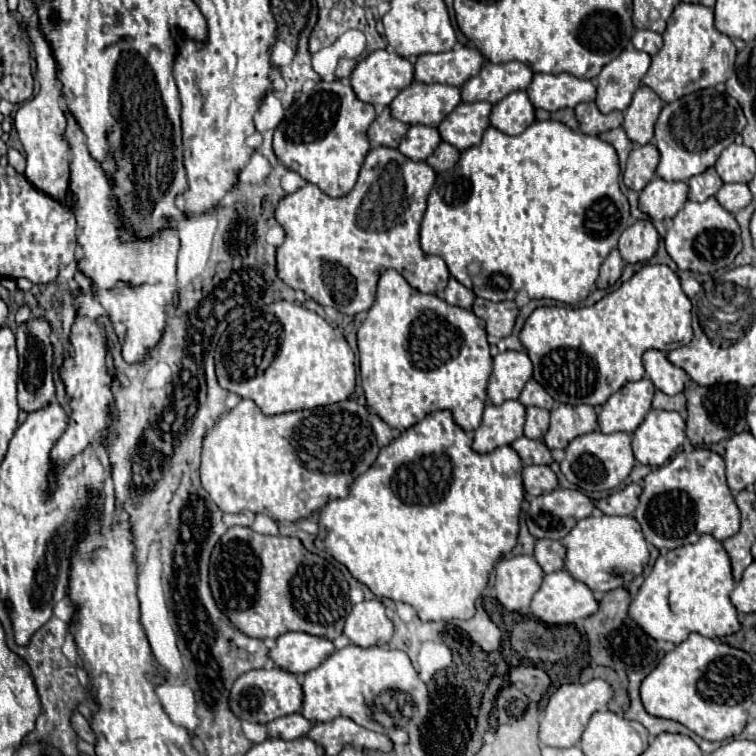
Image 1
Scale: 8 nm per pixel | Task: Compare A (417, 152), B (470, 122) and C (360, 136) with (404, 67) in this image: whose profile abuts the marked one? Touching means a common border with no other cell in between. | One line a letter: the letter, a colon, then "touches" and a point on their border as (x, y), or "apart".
A: apart
B: apart
C: touches (359, 98)

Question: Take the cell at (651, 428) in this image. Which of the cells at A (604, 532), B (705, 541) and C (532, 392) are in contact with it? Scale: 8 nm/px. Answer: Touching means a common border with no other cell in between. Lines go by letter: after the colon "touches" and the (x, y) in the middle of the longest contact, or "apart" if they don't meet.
A: apart
B: apart
C: apart

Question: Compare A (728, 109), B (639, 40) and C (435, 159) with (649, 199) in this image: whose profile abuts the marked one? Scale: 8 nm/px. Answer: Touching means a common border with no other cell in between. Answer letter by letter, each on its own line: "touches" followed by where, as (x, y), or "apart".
A: touches (668, 180)
B: apart
C: apart

